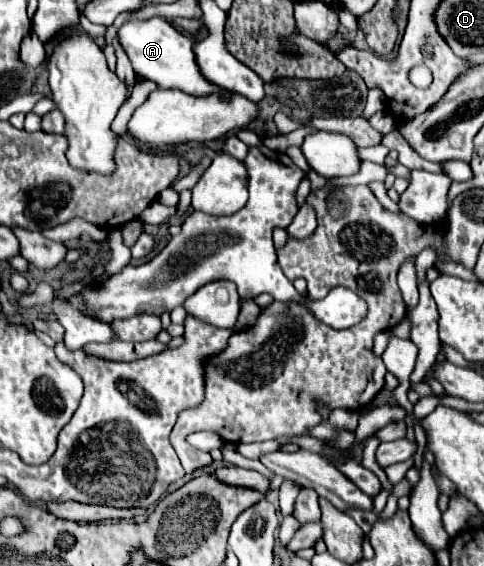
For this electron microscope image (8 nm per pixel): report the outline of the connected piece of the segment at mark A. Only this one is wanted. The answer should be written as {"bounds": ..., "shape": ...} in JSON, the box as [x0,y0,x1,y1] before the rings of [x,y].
{"bounds":[116,20,222,94],"shape":[[[130,20],[130,22],[126,22],[122,28],[120,28],[120,32],[116,32],[118,34],[118,42],[120,42],[120,46],[124,48],[124,52],[126,52],[126,56],[130,58],[130,62],[132,62],[132,68],[134,68],[134,72],[136,74],[142,74],[142,76],[146,76],[146,78],[150,78],[150,80],[154,80],[160,88],[178,88],[178,90],[182,90],[182,92],[186,92],[186,94],[212,94],[214,90],[222,90],[222,88],[214,88],[214,86],[210,86],[208,82],[204,82],[204,78],[202,78],[202,74],[198,74],[198,66],[196,66],[196,62],[194,62],[194,52],[192,52],[192,40],[190,38],[186,38],[186,36],[182,36],[180,32],[176,32],[166,20],[146,20],[146,22],[140,22],[140,20]]]}

